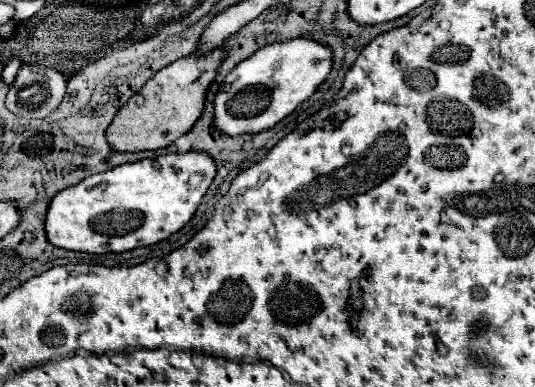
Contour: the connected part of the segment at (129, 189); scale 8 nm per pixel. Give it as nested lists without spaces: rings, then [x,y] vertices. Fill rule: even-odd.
[[[184,152],[184,154],[164,154],[156,160],[144,158],[134,164],[122,164],[112,170],[88,176],[74,188],[62,190],[50,202],[50,212],[46,214],[46,234],[54,246],[74,250],[74,252],[90,252],[90,254],[104,254],[104,252],[128,252],[140,246],[158,244],[180,228],[184,228],[196,208],[200,206],[202,198],[206,196],[212,180],[216,176],[216,162],[206,152]],[[194,172],[204,172],[206,178],[198,188],[188,188],[188,176]]]

